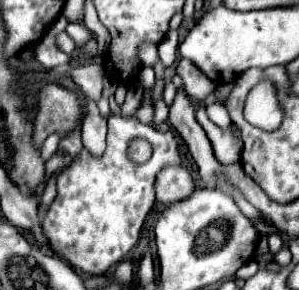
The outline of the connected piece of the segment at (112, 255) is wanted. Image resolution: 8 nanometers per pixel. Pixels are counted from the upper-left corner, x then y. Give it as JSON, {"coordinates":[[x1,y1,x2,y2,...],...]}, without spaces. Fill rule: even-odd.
{"coordinates":[[110,116,108,118,108,146,104,156,92,158,88,150,82,150,80,156,58,176,58,196,48,208,48,214,44,218,44,234,48,236,52,248,66,260,74,270,88,272,88,274,104,274,110,266,124,260,124,256,132,250,132,246,140,238,140,228,148,216,148,212,156,204,156,192,154,182,156,174,164,166,180,166,180,144,172,132,160,132,148,124,142,124,140,120,126,120,122,116],[134,138,144,138,154,148,154,154,148,162,136,164,128,158,128,146]]}

